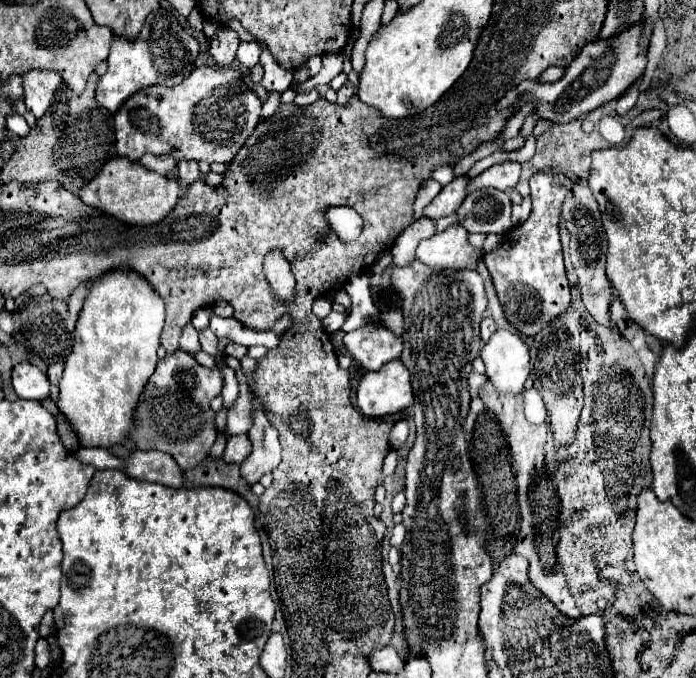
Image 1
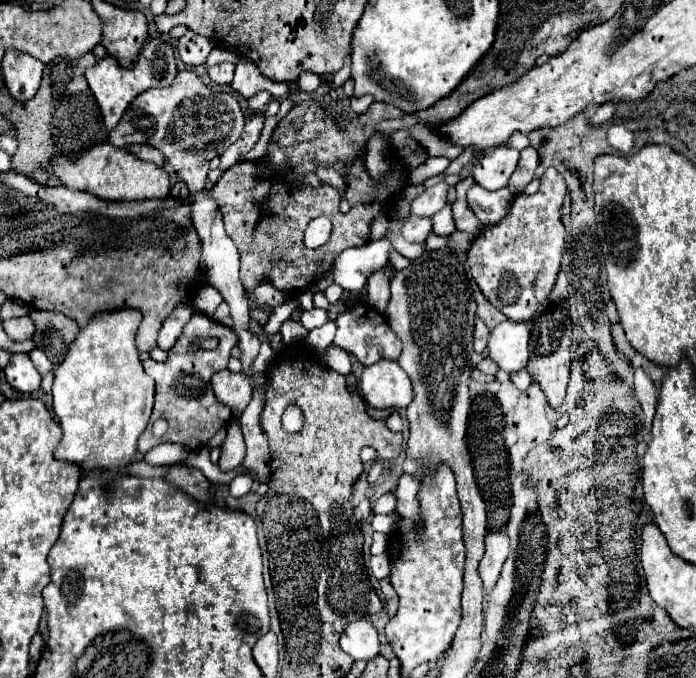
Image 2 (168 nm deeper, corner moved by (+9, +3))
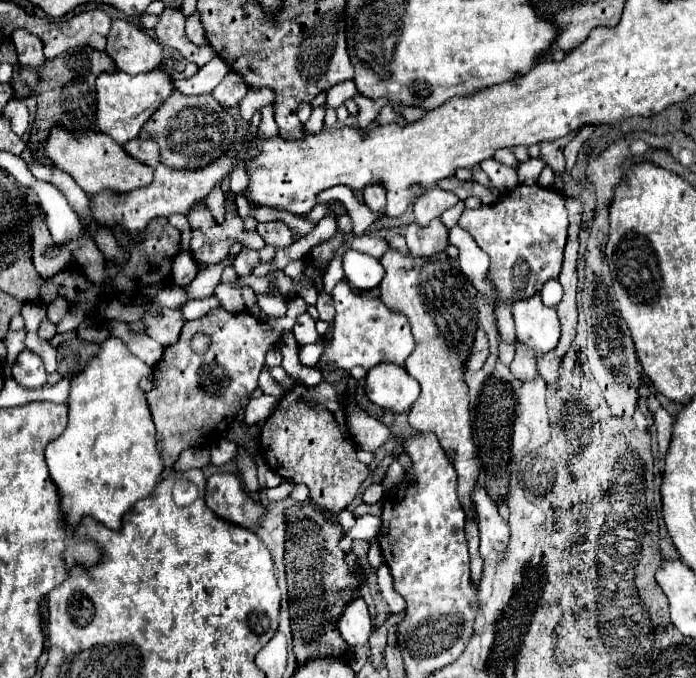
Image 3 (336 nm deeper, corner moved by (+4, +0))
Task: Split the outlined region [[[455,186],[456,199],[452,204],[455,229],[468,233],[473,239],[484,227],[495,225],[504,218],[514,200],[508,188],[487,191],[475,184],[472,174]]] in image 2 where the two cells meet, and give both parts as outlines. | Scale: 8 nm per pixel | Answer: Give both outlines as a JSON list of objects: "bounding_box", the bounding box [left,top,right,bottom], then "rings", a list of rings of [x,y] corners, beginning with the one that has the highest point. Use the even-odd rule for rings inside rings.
[{"bounding_box":[452,175,484,239],"rings":[[[468,175],[462,181],[458,181],[455,185],[456,199],[452,204],[453,219],[455,221],[455,229],[458,231],[464,231],[476,239],[480,233],[482,233],[484,226],[480,224],[478,218],[473,215],[472,210],[469,210],[469,206],[465,200],[465,195],[470,186],[474,186],[475,181],[473,175]]]},{"bounding_box":[465,184,514,227],"rings":[[[474,184],[466,192],[465,200],[484,227],[495,225],[504,218],[513,203],[514,196],[510,194],[508,188],[498,189],[498,191],[487,191],[485,187]]]}]

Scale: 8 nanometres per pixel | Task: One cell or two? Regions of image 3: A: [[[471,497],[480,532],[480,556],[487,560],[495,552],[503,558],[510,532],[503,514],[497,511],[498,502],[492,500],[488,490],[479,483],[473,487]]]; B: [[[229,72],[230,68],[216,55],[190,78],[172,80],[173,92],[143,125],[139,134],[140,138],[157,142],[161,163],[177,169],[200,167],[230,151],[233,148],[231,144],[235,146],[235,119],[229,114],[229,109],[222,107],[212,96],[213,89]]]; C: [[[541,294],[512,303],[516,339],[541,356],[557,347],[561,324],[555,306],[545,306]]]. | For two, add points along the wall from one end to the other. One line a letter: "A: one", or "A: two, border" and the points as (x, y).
A: one
B: two, border (174, 89), (178, 89), (187, 95), (211, 94)
C: one

